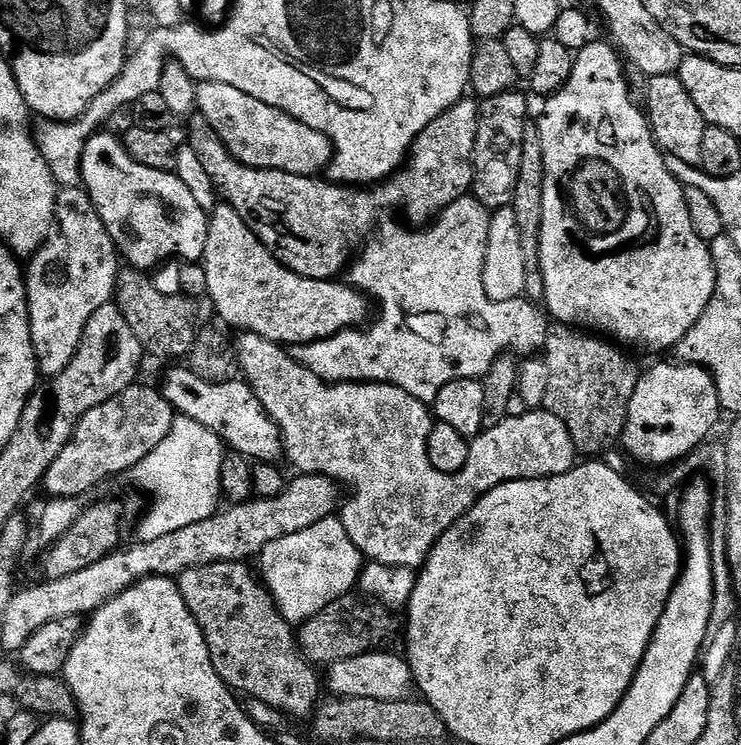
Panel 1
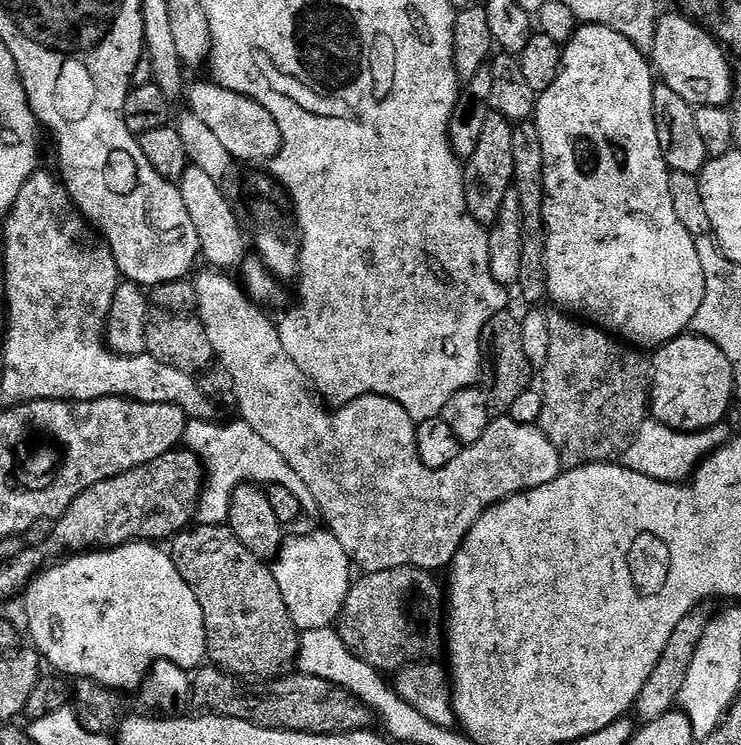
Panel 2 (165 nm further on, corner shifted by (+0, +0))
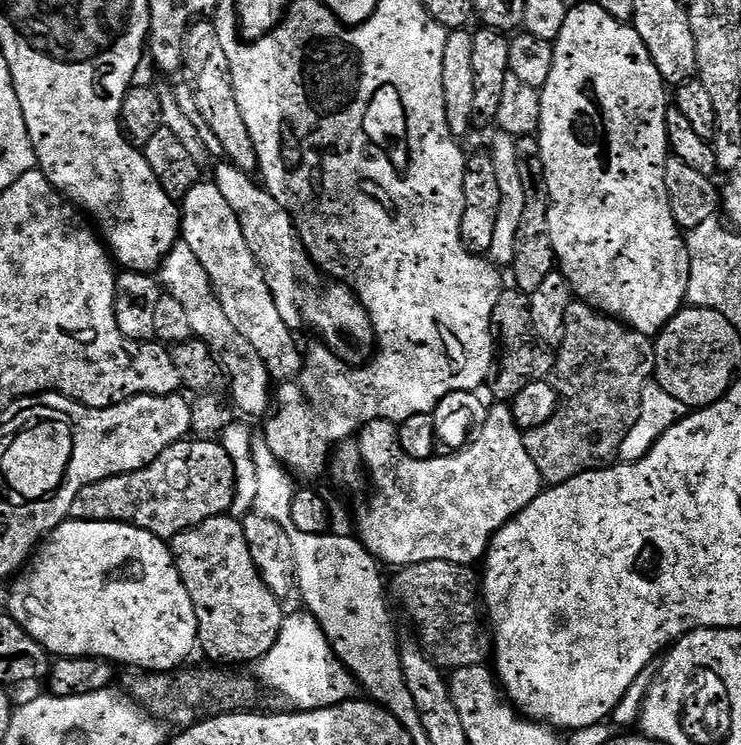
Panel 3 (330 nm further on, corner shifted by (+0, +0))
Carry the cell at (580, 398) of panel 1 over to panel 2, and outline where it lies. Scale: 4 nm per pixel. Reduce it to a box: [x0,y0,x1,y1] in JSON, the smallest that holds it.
[539,307,652,469]

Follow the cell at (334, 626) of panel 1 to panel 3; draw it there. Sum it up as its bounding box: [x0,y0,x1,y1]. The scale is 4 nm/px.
[390,560,494,670]

